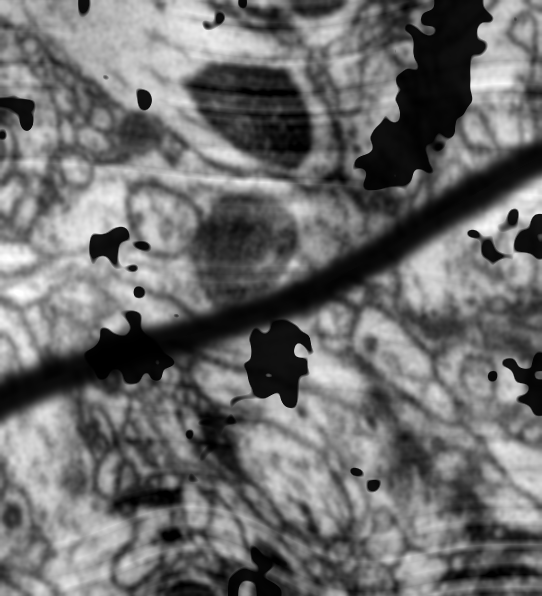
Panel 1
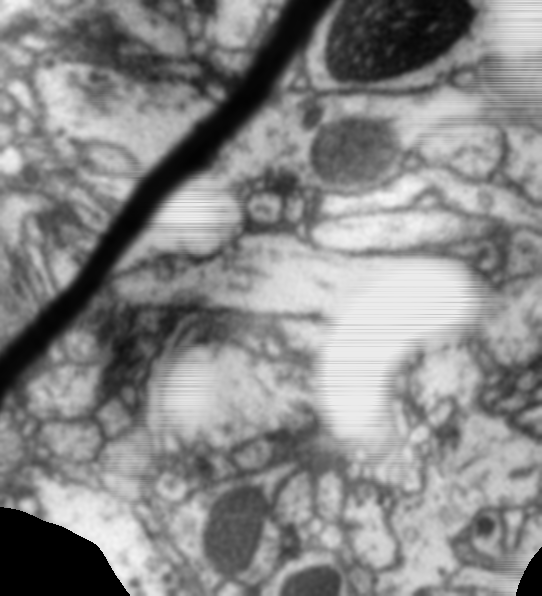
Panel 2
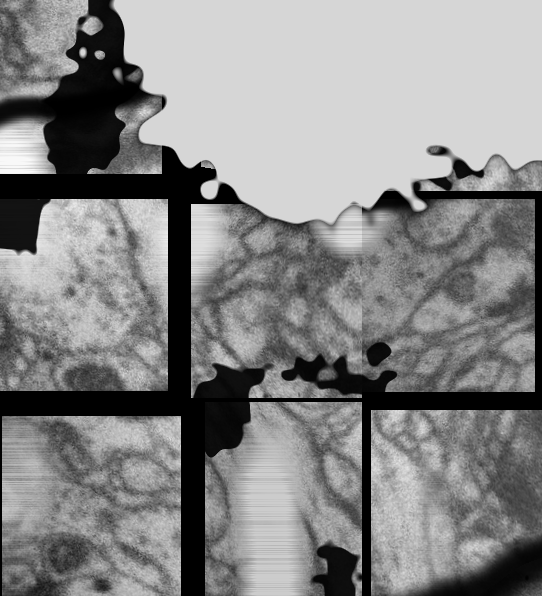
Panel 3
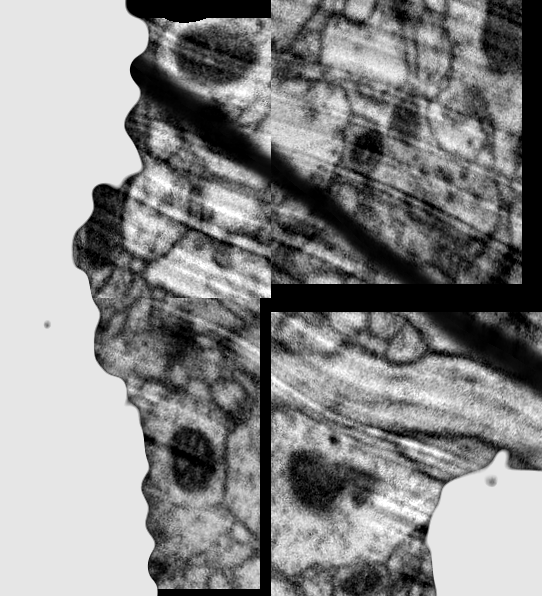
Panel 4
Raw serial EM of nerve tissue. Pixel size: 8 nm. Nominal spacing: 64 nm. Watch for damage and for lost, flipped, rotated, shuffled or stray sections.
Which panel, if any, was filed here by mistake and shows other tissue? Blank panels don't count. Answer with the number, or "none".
none

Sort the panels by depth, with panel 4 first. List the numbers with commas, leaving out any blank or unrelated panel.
4, 3, 2, 1

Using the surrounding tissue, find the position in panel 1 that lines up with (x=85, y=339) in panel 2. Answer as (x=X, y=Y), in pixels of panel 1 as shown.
(x=428, y=467)

